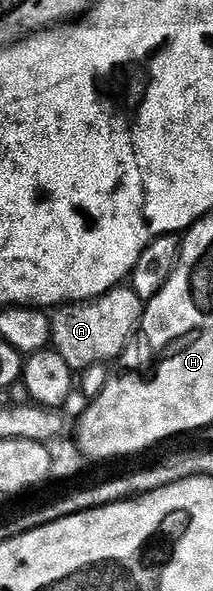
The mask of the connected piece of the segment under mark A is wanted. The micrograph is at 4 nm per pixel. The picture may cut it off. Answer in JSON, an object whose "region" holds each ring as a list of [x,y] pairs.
{"region":[[[129,285],[110,287],[97,299],[62,305],[52,312],[52,350],[57,351],[75,373],[81,373],[96,363],[105,363],[108,359],[120,360],[125,348],[130,346],[141,322],[143,299],[125,286]]]}

